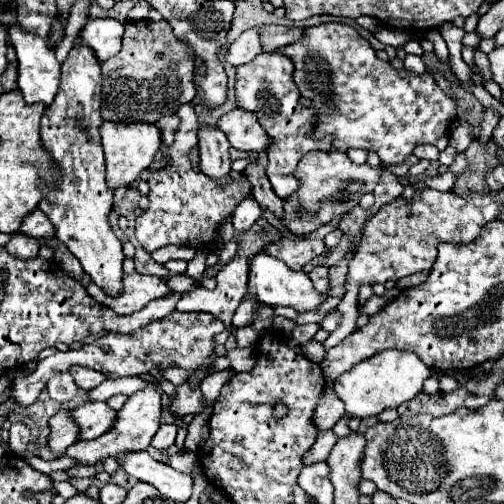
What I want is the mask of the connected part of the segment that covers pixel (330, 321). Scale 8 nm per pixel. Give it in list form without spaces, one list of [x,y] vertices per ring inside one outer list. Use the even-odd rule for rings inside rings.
[[[334,309],[328,316],[320,321],[319,326],[320,328],[331,333],[336,329],[336,326],[340,323],[341,320],[341,314],[336,309]]]

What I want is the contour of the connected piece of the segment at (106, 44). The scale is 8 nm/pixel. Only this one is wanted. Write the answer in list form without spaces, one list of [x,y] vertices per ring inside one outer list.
[[[88,18],[82,28],[82,40],[90,46],[98,60],[104,62],[120,52],[120,40],[124,34],[124,24],[114,18]]]

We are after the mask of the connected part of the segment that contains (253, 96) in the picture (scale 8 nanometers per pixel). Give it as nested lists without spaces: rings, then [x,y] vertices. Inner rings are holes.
[[[262,52],[252,62],[236,68],[238,106],[254,112],[260,124],[264,126],[264,130],[268,132],[268,136],[274,138],[274,146],[266,152],[268,154],[266,176],[270,178],[272,188],[280,198],[298,190],[300,184],[294,176],[294,170],[300,158],[310,150],[324,150],[330,146],[328,136],[324,140],[312,140],[308,136],[308,132],[312,130],[312,122],[316,118],[312,110],[302,110],[298,104],[300,92],[292,82],[292,66],[294,64],[280,52]]]

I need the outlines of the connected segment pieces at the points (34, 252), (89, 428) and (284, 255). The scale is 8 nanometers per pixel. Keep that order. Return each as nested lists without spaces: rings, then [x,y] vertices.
[[[16,234],[8,244],[6,244],[6,250],[20,258],[20,260],[32,260],[38,256],[38,242],[26,234]]]
[[[88,402],[72,410],[72,418],[80,426],[80,440],[100,438],[112,424],[116,424],[116,410],[106,402]]]
[[[282,238],[282,240],[276,240],[276,242],[270,242],[264,246],[264,250],[286,262],[292,270],[300,270],[304,268],[304,264],[308,264],[312,258],[320,256],[326,246],[322,240],[318,238],[300,238],[300,240],[290,240],[290,238]]]

